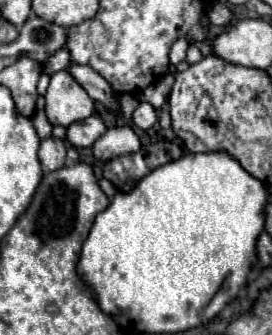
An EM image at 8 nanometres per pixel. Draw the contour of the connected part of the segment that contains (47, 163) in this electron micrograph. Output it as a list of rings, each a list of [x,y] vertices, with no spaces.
[[[52,136],[44,138],[38,156],[40,156],[42,166],[46,170],[54,172],[54,170],[62,168],[64,162],[66,162],[66,144],[62,140],[58,140],[58,138],[52,138]]]

